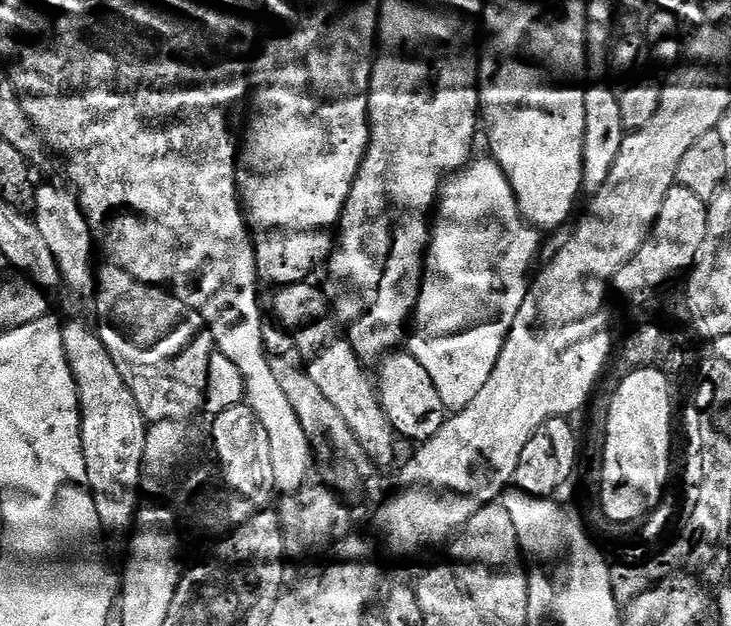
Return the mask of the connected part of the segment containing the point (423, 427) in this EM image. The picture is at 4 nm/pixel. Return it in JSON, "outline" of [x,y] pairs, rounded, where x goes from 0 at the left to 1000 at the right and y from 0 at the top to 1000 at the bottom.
{"outline":[[[538,559],[518,577],[517,586],[520,586],[520,607],[517,601],[520,647],[525,652],[536,688],[543,698],[553,701],[554,696],[558,703],[569,703],[568,706],[594,700],[594,693],[605,687],[610,653],[605,642],[605,629],[599,629],[577,578],[566,573],[557,559]]]}

